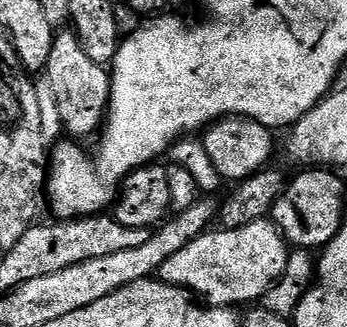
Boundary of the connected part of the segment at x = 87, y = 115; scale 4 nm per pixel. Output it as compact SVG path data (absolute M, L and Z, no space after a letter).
M59 30L55 32L55 41L49 50L49 62L45 69L46 79L53 82L53 90L57 90L57 102L61 106L61 118L63 127L68 133L72 132L72 137L91 136L102 129L106 118L107 110L111 102L111 73L106 67L85 52L85 46L79 41L79 35L74 30Z

